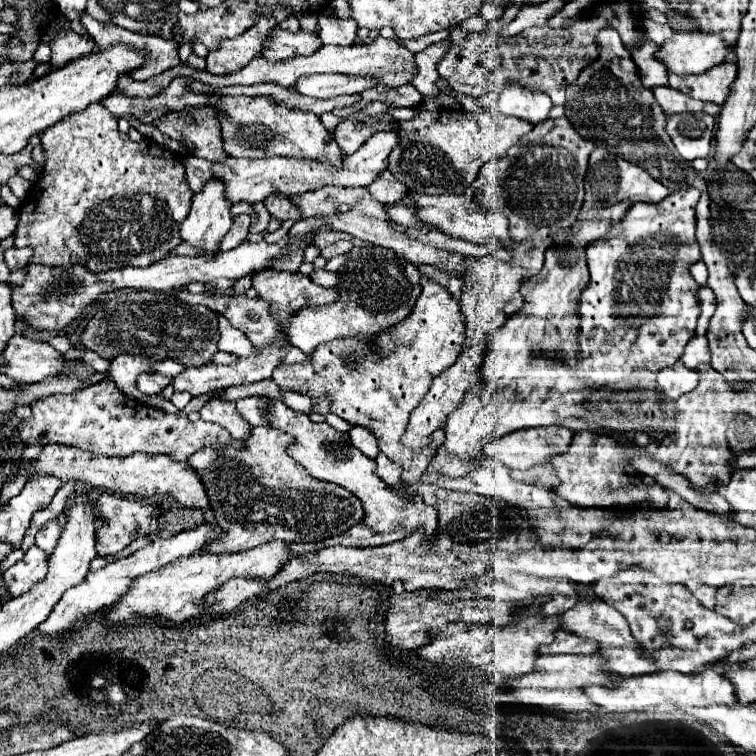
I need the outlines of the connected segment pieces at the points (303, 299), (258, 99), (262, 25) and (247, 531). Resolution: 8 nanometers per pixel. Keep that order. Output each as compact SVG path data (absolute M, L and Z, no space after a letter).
M259 272L259 276L253 276L253 288L259 298L271 304L271 314L279 320L279 328L283 328L287 318L299 308L329 304L337 296L333 288L319 288L311 284L309 276L297 272Z
M209 96L211 106L221 122L223 150L231 156L241 158L267 158L267 156L287 156L287 158L325 158L333 166L339 166L343 158L341 148L335 144L333 134L327 132L313 112L293 110L281 106L267 96Z
M261 17L255 26L251 26L241 36L223 40L219 50L213 50L207 56L207 72L215 76L227 76L243 70L249 60L263 56L263 44L270 31L279 23L273 17Z
M259 426L259 428L253 428L247 438L243 438L241 448L205 446L203 450L195 452L195 456L187 460L187 464L197 472L197 476L201 478L207 490L209 508L213 512L211 524L223 530L221 536L217 536L217 540L211 540L201 552L233 554L233 552L245 552L245 550L257 548L273 540L281 540L287 544L289 542L321 542L325 538L347 532L351 526L355 526L357 522L365 518L363 504L359 502L355 494L331 482L313 478L299 462L287 456L285 452L287 444L291 444L291 436L287 436L285 432L279 432L271 426Z

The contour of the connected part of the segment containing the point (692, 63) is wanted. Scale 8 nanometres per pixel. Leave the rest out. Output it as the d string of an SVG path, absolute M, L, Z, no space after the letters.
M683 32L673 34L657 52L657 58L665 62L667 70L675 74L701 74L733 50L719 34L713 32Z

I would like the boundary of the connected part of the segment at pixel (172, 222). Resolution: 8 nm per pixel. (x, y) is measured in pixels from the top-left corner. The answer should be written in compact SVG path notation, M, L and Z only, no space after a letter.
M91 104L87 106L83 112L65 116L63 120L59 120L59 124L53 124L51 128L47 128L41 134L41 146L45 150L45 168L41 174L41 180L37 184L31 186L31 190L27 192L29 196L25 196L25 200L21 202L23 210L19 214L19 224L15 230L15 248L33 248L33 256L29 258L29 264L47 264L47 266L55 266L55 268L67 268L73 264L73 256L79 258L79 264L83 264L89 272L105 272L105 270L115 270L115 268L125 268L125 266L147 266L153 264L165 256L171 254L173 248L177 248L183 240L179 236L179 224L187 218L189 212L189 196L191 196L191 188L185 180L185 168L181 162L181 156L177 152L171 152L165 146L155 144L153 140L143 138L141 142L133 142L127 134L119 132L117 128L117 118L103 108L101 104Z

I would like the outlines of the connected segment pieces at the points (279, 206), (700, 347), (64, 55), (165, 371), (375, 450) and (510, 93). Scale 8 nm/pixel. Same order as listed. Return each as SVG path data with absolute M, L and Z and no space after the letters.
M269 196L263 204L267 212L271 214L271 218L277 218L277 220L299 220L301 218L299 208L291 204L291 200L285 196Z
M695 336L687 344L681 360L683 360L685 366L689 366L693 370L701 364L711 364L711 350L709 350L709 344L707 344L707 338L705 336Z
M73 30L55 34L51 40L51 60L49 64L53 68L61 68L63 64L67 64L69 60L75 60L77 56L85 56L91 54L95 50L93 46L93 38L89 36L79 36Z
M163 360L163 362L153 362L149 368L149 374L163 374L163 376L177 376L183 370L183 364L175 360Z
M353 426L349 432L349 440L355 448L359 448L365 456L375 458L379 454L379 440L363 426Z
M509 84L499 96L499 112L505 116L517 116L531 124L545 122L553 108L547 94L529 92L519 84Z

